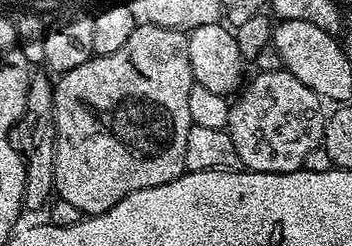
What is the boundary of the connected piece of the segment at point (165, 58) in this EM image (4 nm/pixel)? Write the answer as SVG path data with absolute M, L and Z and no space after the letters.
M149 22L139 23L132 30L128 42L120 46L120 50L107 56L91 56L84 66L76 66L76 70L68 70L57 77L54 84L54 125L56 126L56 162L54 163L54 190L57 199L76 206L86 216L99 216L116 202L128 198L136 190L148 190L152 186L164 186L172 182L186 171L186 151L188 150L188 130L192 126L188 114L188 94L192 94L194 85L192 63L189 61L189 35L185 31L168 29Z

